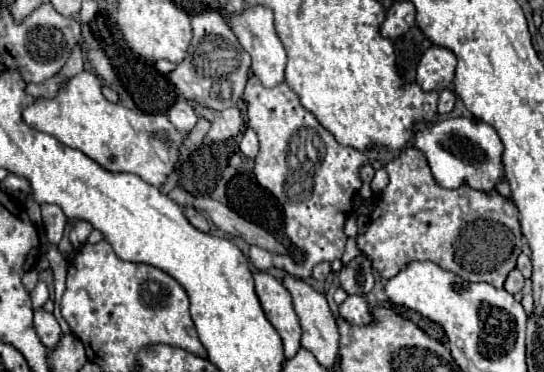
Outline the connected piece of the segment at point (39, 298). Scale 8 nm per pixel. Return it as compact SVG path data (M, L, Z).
M38 281L38 285L34 287L34 291L32 291L30 295L32 295L32 305L34 305L34 309L42 309L42 305L44 305L44 303L48 301L48 297L50 297L48 287L46 287L44 281Z

